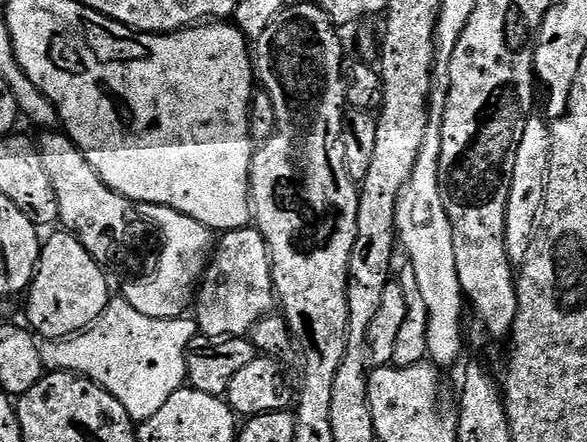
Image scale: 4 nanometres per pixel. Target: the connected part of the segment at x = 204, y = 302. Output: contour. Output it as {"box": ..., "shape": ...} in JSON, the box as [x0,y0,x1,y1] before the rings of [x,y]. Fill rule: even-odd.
{"box":[194,228,274,338],"shape":[[[255,228],[230,230],[219,235],[214,246],[212,261],[200,279],[194,299],[194,321],[205,338],[227,338],[251,335],[257,321],[271,315],[274,310],[272,288],[272,262],[268,259],[268,246],[260,231]]]}

